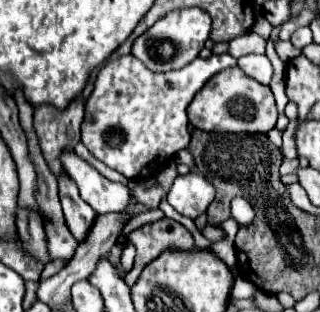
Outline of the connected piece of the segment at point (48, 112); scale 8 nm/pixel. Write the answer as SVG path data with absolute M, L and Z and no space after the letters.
M74 98L64 110L38 106L34 110L34 128L40 138L40 148L58 176L64 168L60 164L62 150L72 150L80 142L80 124L84 120L84 100Z

